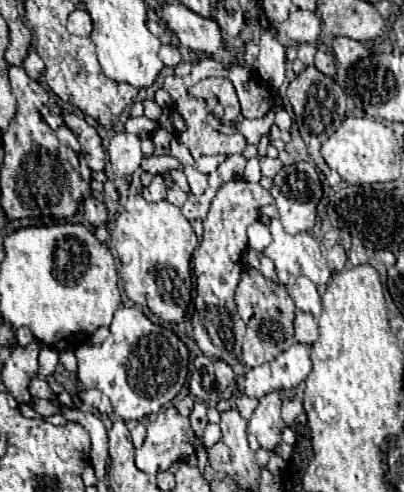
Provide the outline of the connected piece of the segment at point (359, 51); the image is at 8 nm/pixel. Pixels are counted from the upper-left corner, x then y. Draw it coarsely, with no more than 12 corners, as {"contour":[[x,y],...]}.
{"contour":[[345,36],[333,38],[333,52],[347,70],[369,50]]}

